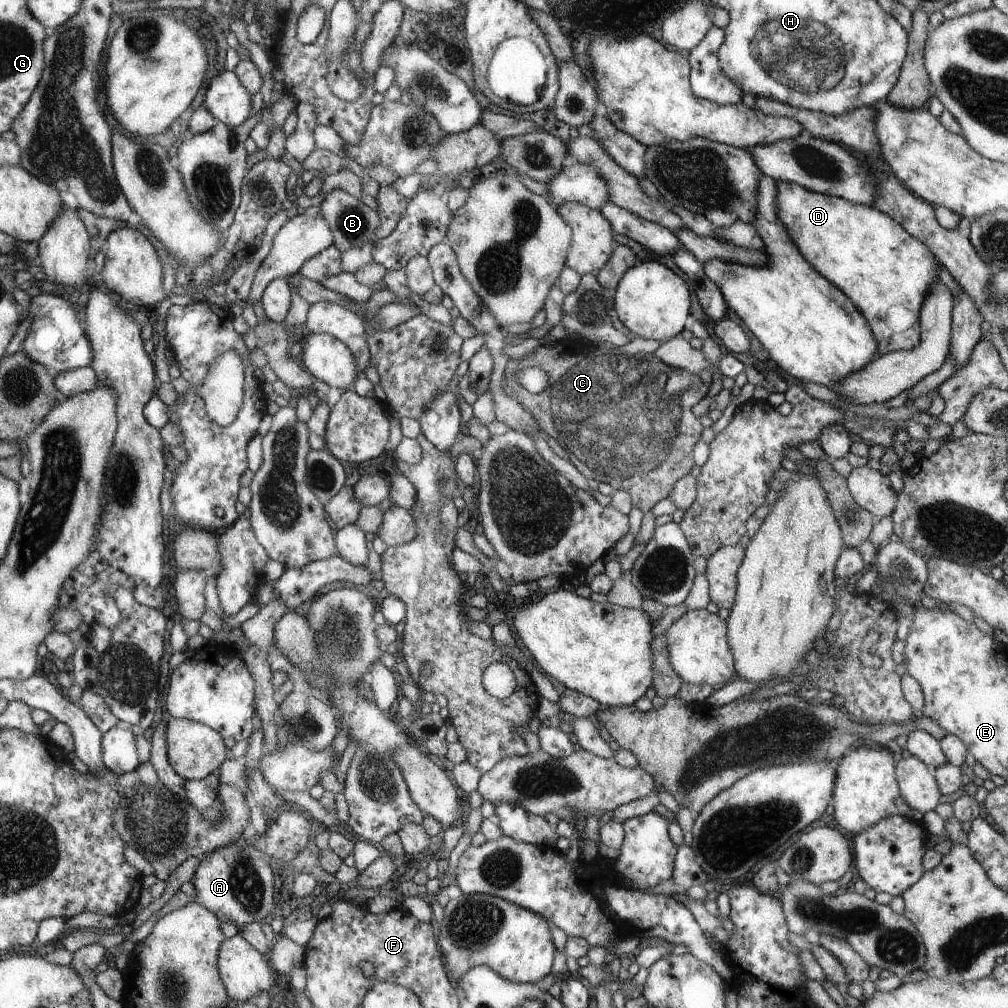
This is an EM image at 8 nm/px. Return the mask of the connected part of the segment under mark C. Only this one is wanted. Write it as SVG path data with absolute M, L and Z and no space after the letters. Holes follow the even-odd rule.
M564 339L556 343L540 345L536 352L528 354L526 358L521 361L511 361L505 368L505 375L503 380L504 392L510 396L511 399L520 403L523 408L528 411L537 422L538 430L546 437L551 436L562 446L564 450L570 452L570 461L574 466L590 480L598 481L598 490L603 495L612 496L614 490L626 491L631 496L631 501L634 508L640 508L644 513L651 510L651 508L660 500L668 498L672 494L675 486L681 478L687 477L690 470L696 470L696 446L700 446L702 440L702 430L704 430L704 418L700 414L708 413L709 405L712 398L708 397L710 385L704 382L704 378L700 378L699 373L692 373L690 371L678 370L672 368L667 363L663 363L654 353L637 353L636 356L626 356L626 354L614 354L614 352L602 352L602 348L598 352L586 352L580 356L578 346L572 344L572 340ZM524 367L538 367L541 368L548 376L548 388L541 393L532 394L528 392L518 381L517 372Z

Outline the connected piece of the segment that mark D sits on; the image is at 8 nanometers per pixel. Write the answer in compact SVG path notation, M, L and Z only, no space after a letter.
M778 181L778 206L780 222L787 228L800 254L812 268L839 287L864 314L876 340L876 358L896 351L916 348L919 343L919 312L929 286L936 281L935 255L917 238L914 238L891 215L872 205L850 202L842 197L820 194L796 183Z

